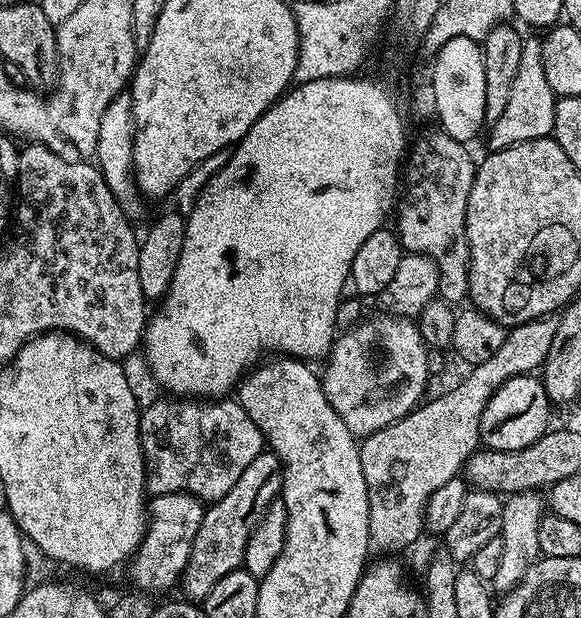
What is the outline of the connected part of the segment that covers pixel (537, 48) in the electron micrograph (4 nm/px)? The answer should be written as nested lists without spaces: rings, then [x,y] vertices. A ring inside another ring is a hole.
[[[524,39],[521,50],[521,63],[517,65],[517,75],[513,82],[513,90],[509,94],[509,103],[505,105],[505,110],[501,113],[501,118],[497,118],[490,125],[491,137],[487,140],[487,148],[493,152],[499,152],[509,146],[517,146],[521,142],[530,140],[546,140],[555,131],[555,101],[557,97],[555,91],[549,86],[545,78],[545,66],[543,65],[543,45],[538,39]]]

